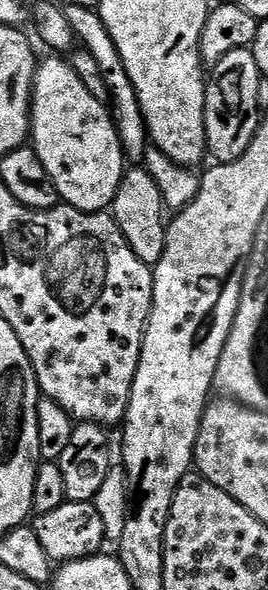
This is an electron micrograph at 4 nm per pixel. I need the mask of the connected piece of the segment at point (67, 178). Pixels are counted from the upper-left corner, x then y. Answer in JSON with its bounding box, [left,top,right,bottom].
[30,57,126,212]

